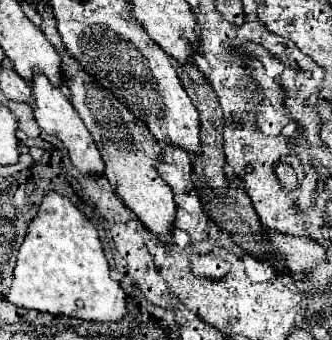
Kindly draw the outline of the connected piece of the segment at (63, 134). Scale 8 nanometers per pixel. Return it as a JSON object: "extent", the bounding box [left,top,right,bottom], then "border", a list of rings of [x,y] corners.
{"extent":[32,75,104,175],"border":[[[36,75],[34,77],[34,83],[32,83],[32,93],[34,93],[34,99],[36,99],[36,109],[34,109],[34,117],[36,117],[36,123],[50,135],[56,135],[66,151],[68,151],[68,157],[72,161],[72,165],[84,173],[84,175],[104,175],[104,163],[102,163],[102,157],[100,157],[100,151],[92,139],[92,135],[88,133],[86,125],[82,123],[82,119],[78,117],[78,113],[74,111],[68,95],[62,91],[62,89],[54,89],[48,81],[46,75]]]}

